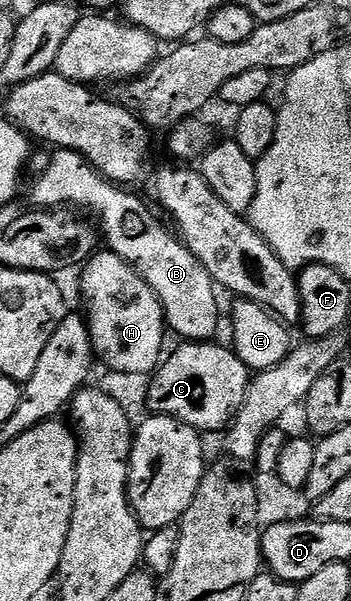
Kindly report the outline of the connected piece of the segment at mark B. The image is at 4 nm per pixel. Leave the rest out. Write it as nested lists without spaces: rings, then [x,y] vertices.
[[[59,149],[51,152],[48,164],[40,171],[40,176],[32,183],[32,199],[37,208],[40,209],[60,209],[65,205],[75,205],[77,208],[89,207],[92,211],[100,214],[99,230],[102,232],[102,239],[106,242],[107,250],[113,251],[118,257],[122,257],[129,265],[137,271],[154,289],[154,293],[160,298],[160,304],[164,310],[164,321],[169,328],[172,327],[184,341],[212,341],[217,338],[216,330],[220,327],[220,299],[216,282],[206,273],[202,261],[190,253],[190,249],[184,240],[172,235],[164,228],[164,223],[155,215],[148,211],[148,207],[136,195],[131,195],[131,190],[117,185],[110,179],[104,178],[99,171],[90,163],[86,163],[82,156],[73,151],[61,151]]]

